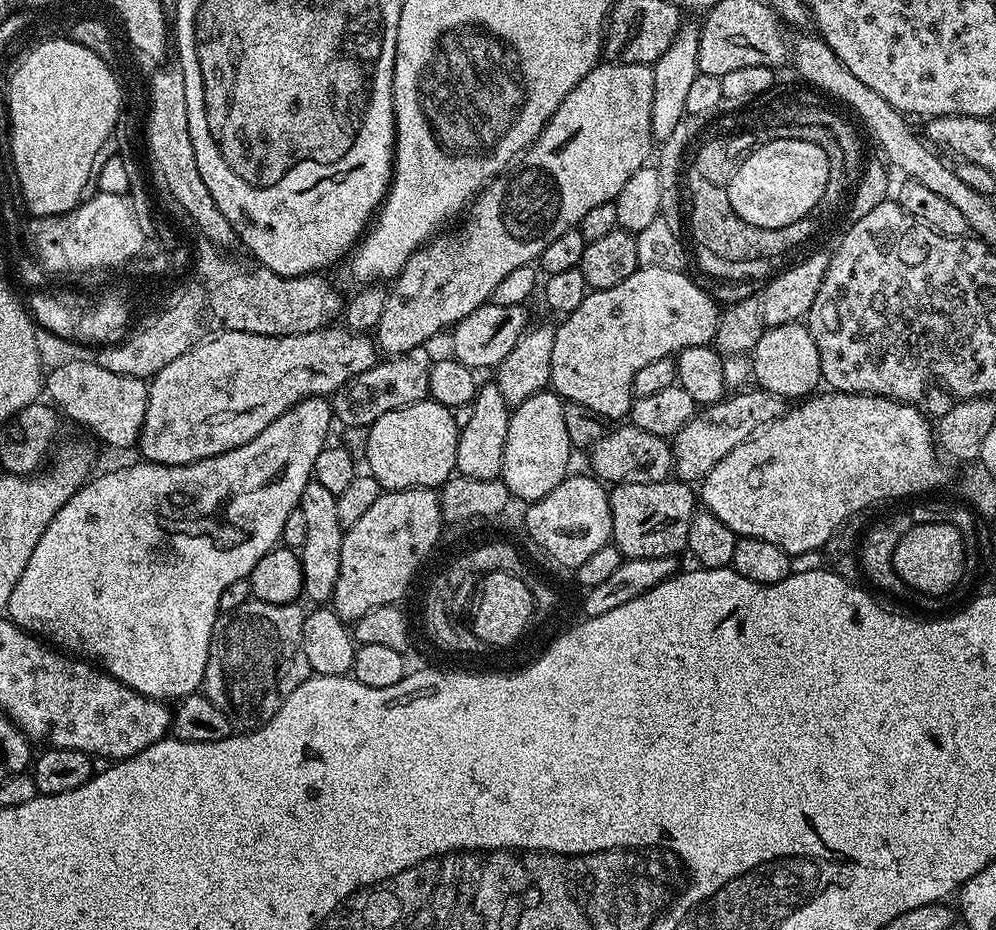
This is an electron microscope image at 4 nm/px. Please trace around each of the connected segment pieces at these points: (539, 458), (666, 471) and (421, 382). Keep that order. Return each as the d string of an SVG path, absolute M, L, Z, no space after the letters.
M545 390L538 392L523 400L521 404L511 409L508 417L508 429L506 430L506 446L502 450L502 466L500 467L499 479L503 480L508 487L509 493L523 502L541 500L569 475L568 463L572 460L574 449L570 442L570 434L566 434L566 421L562 419L562 410L565 401L557 396L555 391Z
M631 422L621 423L592 445L591 475L608 486L618 484L653 484L669 479L673 475L672 445L658 434L646 434L646 430L635 428Z
M427 347L415 348L402 356L381 359L370 370L362 370L362 374L349 378L342 387L331 393L333 417L339 423L341 420L344 428L368 428L375 420L382 418L382 414L390 414L390 410L398 410L417 404L419 400L429 399L428 387L434 356L428 351Z

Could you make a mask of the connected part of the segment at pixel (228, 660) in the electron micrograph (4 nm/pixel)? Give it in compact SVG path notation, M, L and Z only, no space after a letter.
M253 598L234 610L221 612L214 622L202 692L210 697L218 710L222 710L222 714L226 714L226 718L230 718L237 729L260 728L274 718L282 702L286 702L286 698L290 698L290 694L308 680L310 669L306 662L306 650L302 650L302 622L306 612L298 605L296 602L271 604Z

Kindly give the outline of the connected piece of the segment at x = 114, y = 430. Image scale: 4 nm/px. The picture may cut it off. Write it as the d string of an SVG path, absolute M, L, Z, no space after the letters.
M95 359L68 360L60 364L46 376L46 392L49 392L51 403L65 417L69 416L78 424L89 428L100 440L105 440L112 448L137 447L142 422L146 418L146 402L148 401L148 384L143 380L113 374L110 370L102 370Z

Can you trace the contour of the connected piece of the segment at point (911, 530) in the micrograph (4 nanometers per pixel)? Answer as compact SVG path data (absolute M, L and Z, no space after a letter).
M947 522L913 523L902 534L898 546L894 546L892 565L901 585L913 588L924 596L940 596L948 592L964 576L963 531Z

